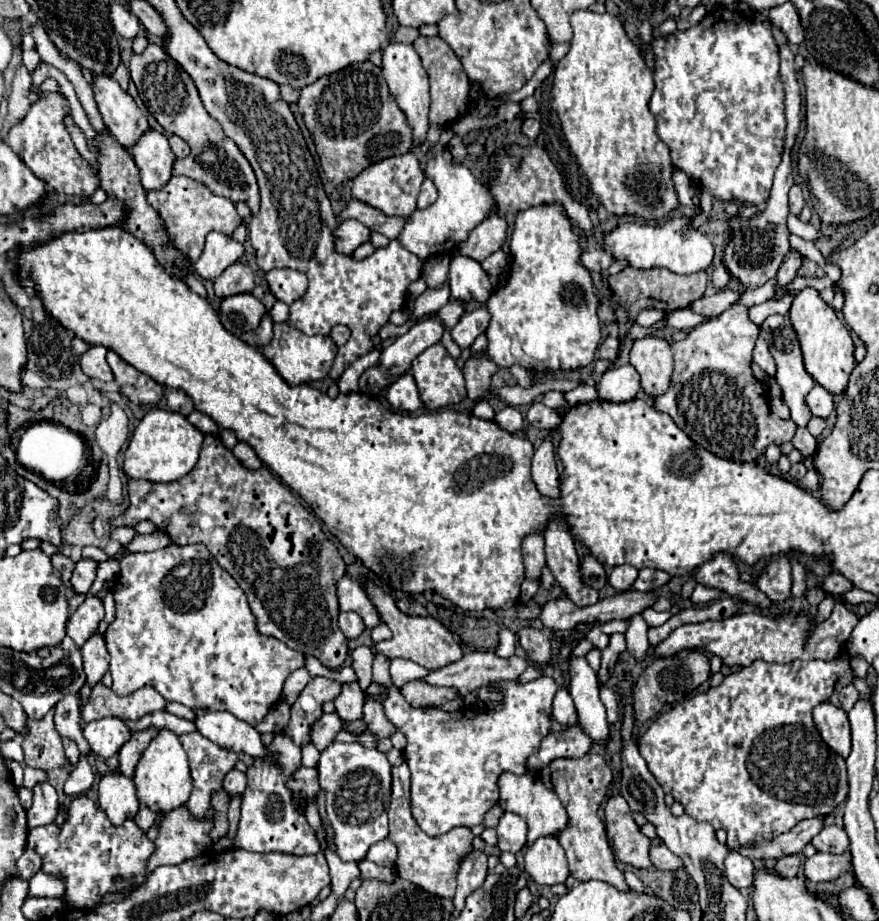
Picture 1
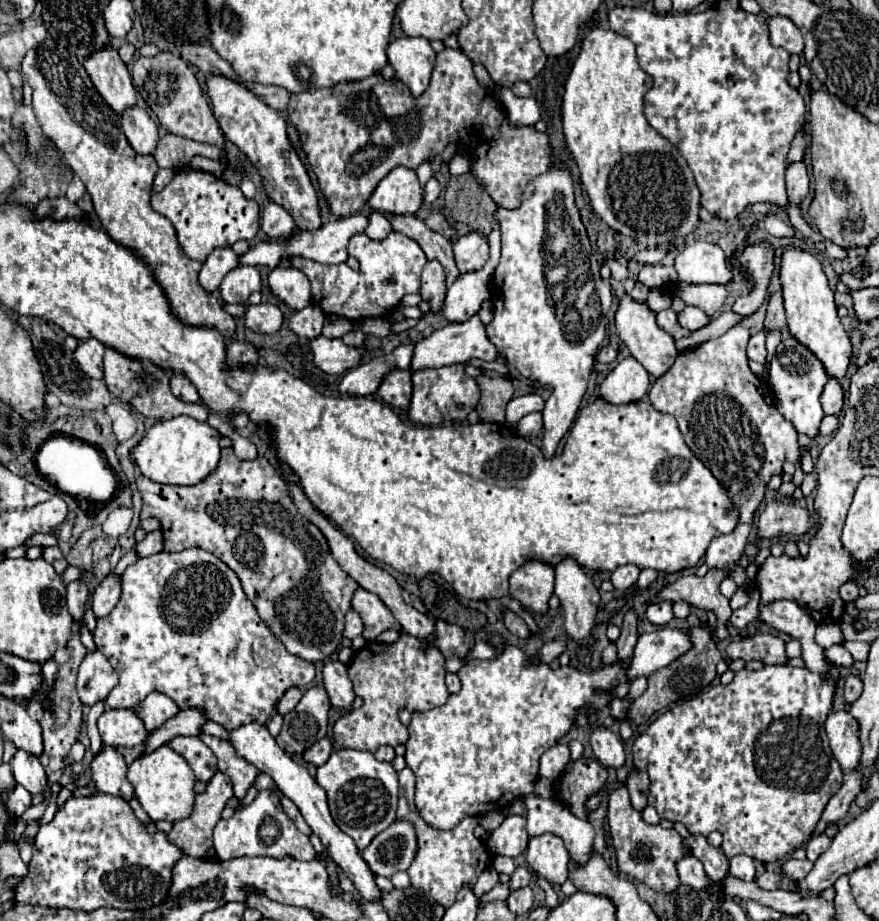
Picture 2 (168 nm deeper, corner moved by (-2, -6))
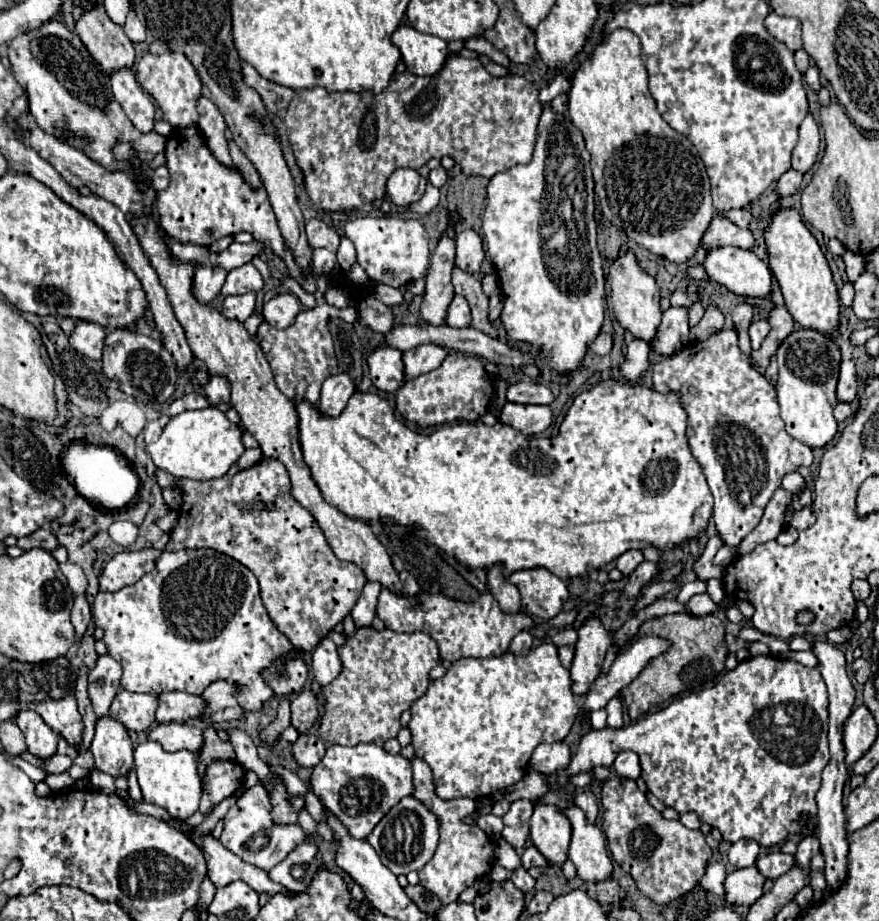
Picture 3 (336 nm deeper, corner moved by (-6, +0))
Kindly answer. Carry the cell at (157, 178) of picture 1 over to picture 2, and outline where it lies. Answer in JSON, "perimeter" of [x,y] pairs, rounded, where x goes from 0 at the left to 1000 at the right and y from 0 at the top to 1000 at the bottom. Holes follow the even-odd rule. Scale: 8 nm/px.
{"perimeter":[[[148,115],[137,126],[139,143],[148,159],[159,167],[173,167],[180,156],[180,137],[159,115]]]}

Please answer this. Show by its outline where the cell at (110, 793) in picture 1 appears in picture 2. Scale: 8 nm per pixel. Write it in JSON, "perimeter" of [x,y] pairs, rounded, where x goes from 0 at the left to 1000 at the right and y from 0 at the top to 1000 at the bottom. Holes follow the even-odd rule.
{"perimeter":[[[116,810],[116,814],[107,821],[102,834],[111,860],[137,864],[143,869],[152,866],[152,856],[143,845],[146,832],[141,827],[141,821],[132,812]]]}

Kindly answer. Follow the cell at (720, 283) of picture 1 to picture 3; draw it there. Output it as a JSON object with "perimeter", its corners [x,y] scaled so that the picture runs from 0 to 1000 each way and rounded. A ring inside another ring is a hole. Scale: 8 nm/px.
{"perimeter":[[[808,330],[803,334],[801,345],[796,347],[796,352],[785,358],[785,367],[787,369],[805,369],[812,360],[819,360],[821,354],[824,354],[824,341],[819,339],[817,332]]]}

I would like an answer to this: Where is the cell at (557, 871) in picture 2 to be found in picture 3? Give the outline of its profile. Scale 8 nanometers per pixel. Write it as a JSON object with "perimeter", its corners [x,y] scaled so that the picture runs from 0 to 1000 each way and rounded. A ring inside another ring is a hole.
{"perimeter":[[[612,873],[603,888],[603,908],[612,925],[628,940],[639,940],[644,936],[648,919],[648,893],[637,879],[623,873]]]}

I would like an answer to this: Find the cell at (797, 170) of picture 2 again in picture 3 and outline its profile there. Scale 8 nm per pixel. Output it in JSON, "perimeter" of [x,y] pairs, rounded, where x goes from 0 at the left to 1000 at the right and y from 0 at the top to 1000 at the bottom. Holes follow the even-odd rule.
{"perimeter":[[[919,124],[915,128],[915,132],[910,135],[910,152],[901,165],[901,182],[908,187],[917,187],[924,182],[924,178],[928,176],[933,163],[933,143],[931,143],[931,135],[924,128],[924,124]]]}

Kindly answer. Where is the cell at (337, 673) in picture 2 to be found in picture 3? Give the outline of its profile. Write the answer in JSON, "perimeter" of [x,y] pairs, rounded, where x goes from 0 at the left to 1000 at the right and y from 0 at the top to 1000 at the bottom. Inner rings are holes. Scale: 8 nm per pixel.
{"perimeter":[[[369,693],[355,708],[355,725],[357,725],[357,736],[364,745],[373,745],[389,730],[385,701],[375,693]]]}

